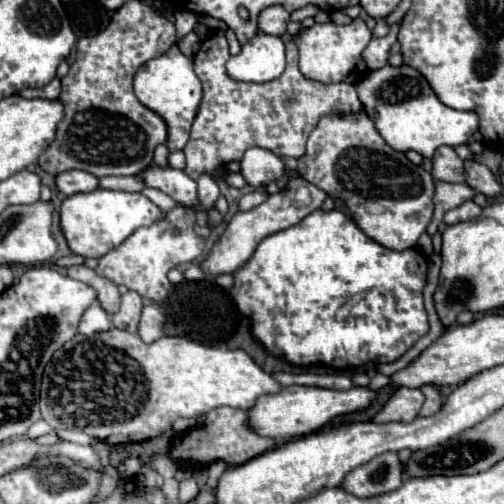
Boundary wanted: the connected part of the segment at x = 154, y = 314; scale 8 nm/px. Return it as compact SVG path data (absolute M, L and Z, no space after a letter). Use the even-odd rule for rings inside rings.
M145 305L139 321L139 337L145 343L157 341L159 337L163 337L163 321L165 321L165 315L161 313L159 307Z

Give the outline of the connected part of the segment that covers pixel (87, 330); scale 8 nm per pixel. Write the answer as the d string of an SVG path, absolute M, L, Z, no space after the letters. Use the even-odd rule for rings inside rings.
M91 305L87 309L87 313L83 313L81 323L79 323L79 333L83 335L93 335L99 331L107 331L111 329L111 321L109 321L109 313L101 307L101 305Z

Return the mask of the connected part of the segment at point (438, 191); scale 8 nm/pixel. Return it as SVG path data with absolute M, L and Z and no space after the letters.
M437 181L435 183L435 213L433 219L427 227L427 231L433 235L437 231L437 225L443 221L445 211L459 207L465 201L471 201L475 197L475 191L465 185L465 183L445 183L445 181Z

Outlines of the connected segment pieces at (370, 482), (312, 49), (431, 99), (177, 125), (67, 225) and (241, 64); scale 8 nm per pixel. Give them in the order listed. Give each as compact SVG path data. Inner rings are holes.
M395 451L383 453L379 457L373 457L369 463L353 469L343 479L343 489L353 493L355 497L377 497L389 491L399 489L403 483L401 473L401 461Z
M361 17L353 19L349 25L335 25L335 23L315 23L313 27L305 29L295 37L295 43L299 47L299 67L301 73L307 79L319 81L319 83L357 83L359 77L367 71L367 65L361 59L363 49L371 41L371 31L367 29L365 21Z
M385 65L367 73L367 77L357 83L357 95L365 107L367 117L375 123L375 129L385 139L385 143L401 153L417 151L425 159L433 159L437 147L441 145L467 145L479 127L477 113L455 111L443 105L429 87L427 79L409 65Z
M173 45L165 55L147 61L135 75L135 95L137 99L155 111L167 125L167 147L169 151L183 149L189 141L189 131L193 119L199 111L203 99L203 87L193 71L193 59L185 57L177 45Z
M95 189L91 193L75 193L67 197L61 203L59 215L59 225L69 249L83 257L101 257L113 247L121 245L135 229L163 219L165 213L141 193Z
M257 33L241 53L227 61L227 73L243 83L267 83L285 69L285 45L281 37Z

